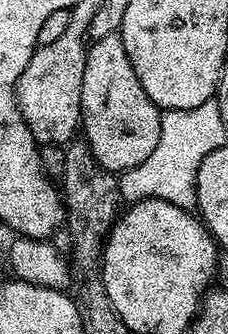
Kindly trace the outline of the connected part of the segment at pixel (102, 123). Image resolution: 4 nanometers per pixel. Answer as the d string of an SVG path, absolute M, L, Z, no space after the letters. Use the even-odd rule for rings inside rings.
M121 33L109 34L91 41L86 52L84 64L84 84L82 85L82 120L80 123L84 141L90 145L90 151L105 170L121 172L136 168L148 156L152 156L152 148L156 148L156 140L160 140L160 124L162 114L160 107L144 92L136 72L132 68L132 60L128 60L128 52L124 52L124 40Z

